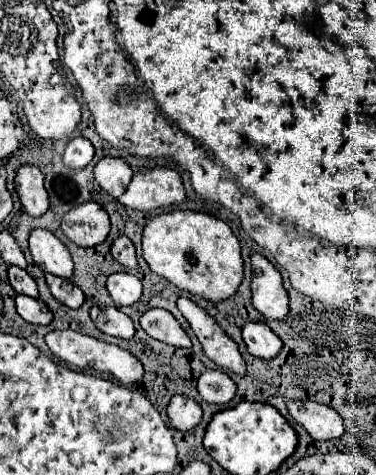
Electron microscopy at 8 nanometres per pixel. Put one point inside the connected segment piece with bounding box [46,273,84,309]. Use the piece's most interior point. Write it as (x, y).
(65, 291)

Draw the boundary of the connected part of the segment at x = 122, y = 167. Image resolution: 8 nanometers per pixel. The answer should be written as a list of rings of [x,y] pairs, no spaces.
[[[104,157],[94,167],[94,177],[100,183],[100,187],[116,199],[124,193],[132,175],[134,175],[134,171],[120,157]]]

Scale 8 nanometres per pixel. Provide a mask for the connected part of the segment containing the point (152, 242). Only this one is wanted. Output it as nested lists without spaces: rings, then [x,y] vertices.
[[[174,209],[150,217],[142,231],[142,253],[154,273],[214,303],[232,297],[244,275],[238,239],[222,219],[208,213]]]

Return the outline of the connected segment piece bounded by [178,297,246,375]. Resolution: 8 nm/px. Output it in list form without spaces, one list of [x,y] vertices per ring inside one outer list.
[[[180,297],[178,309],[184,315],[184,319],[190,323],[190,327],[194,329],[210,361],[214,361],[218,367],[232,371],[236,375],[246,375],[246,363],[238,351],[236,341],[230,339],[226,331],[202,307],[198,307],[188,297]]]

